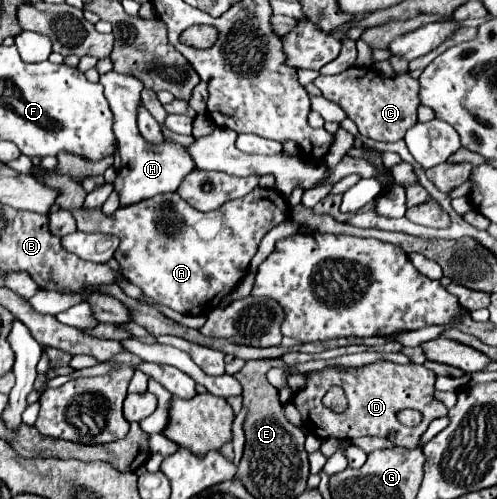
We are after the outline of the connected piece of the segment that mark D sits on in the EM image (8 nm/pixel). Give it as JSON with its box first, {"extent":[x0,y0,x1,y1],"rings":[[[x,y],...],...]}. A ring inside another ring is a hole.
{"extent":[293,362,447,448],"rings":[[[375,362],[369,366],[369,380],[359,380],[355,370],[343,368],[325,368],[321,372],[311,372],[307,374],[307,386],[293,396],[293,404],[301,414],[305,430],[321,440],[353,440],[359,436],[381,436],[389,438],[395,446],[401,448],[417,448],[427,426],[435,418],[447,416],[447,408],[435,398],[435,374],[419,364],[399,366],[393,362]],[[331,386],[341,386],[349,400],[349,408],[343,414],[325,408],[321,402],[321,398]],[[405,408],[421,412],[423,420],[419,426],[407,428],[405,424],[397,422],[397,412]]]}

